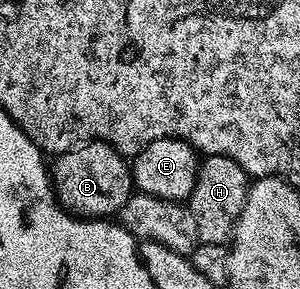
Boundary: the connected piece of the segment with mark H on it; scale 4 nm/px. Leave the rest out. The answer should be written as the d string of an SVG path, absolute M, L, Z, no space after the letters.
M215 155L205 157L198 164L195 187L187 202L187 208L194 219L198 242L225 245L232 238L233 228L243 211L250 184L250 174L245 173L243 167L235 163L235 159Z

